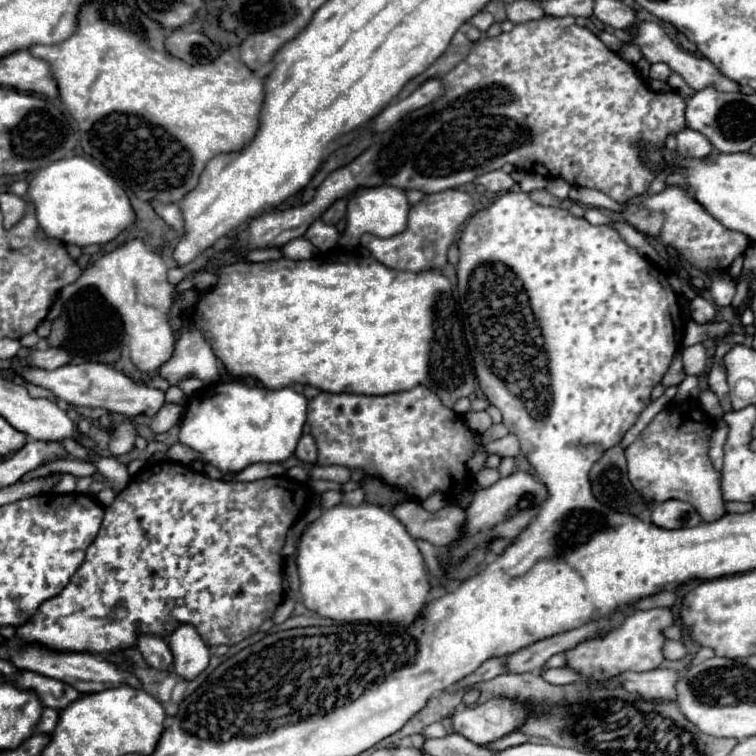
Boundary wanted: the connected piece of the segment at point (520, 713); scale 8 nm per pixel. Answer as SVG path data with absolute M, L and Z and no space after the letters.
M494 698L480 706L472 708L456 708L448 714L454 732L472 740L474 744L488 744L492 740L502 738L508 732L518 730L522 726L528 708L520 702L508 698Z

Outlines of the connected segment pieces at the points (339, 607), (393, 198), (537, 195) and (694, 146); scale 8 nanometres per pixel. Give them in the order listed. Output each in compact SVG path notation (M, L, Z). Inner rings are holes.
M336 504L326 508L320 518L310 522L298 544L296 568L300 576L300 594L308 610L336 622L414 622L430 596L428 570L414 538L392 512L376 504Z
M374 186L360 188L348 198L346 206L346 228L338 240L344 250L354 250L362 234L374 234L380 238L390 238L390 234L400 234L406 228L406 210L410 210L410 202L406 194L396 186Z
M532 190L530 198L540 206L562 206L562 200L552 196L548 190Z
M684 128L682 132L676 134L676 142L678 142L678 152L682 156L692 156L692 158L704 158L706 154L710 154L712 146L708 142L706 136L702 136L696 130Z

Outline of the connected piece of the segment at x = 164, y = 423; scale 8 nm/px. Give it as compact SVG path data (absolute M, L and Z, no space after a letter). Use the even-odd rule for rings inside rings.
M164 404L160 408L160 412L154 416L152 420L152 432L160 434L160 432L168 432L174 424L180 422L184 408L178 404Z

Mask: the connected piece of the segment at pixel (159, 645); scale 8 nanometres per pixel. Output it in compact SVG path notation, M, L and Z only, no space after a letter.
M138 634L136 648L142 652L144 660L158 670L168 670L172 666L172 654L162 636L154 634Z

